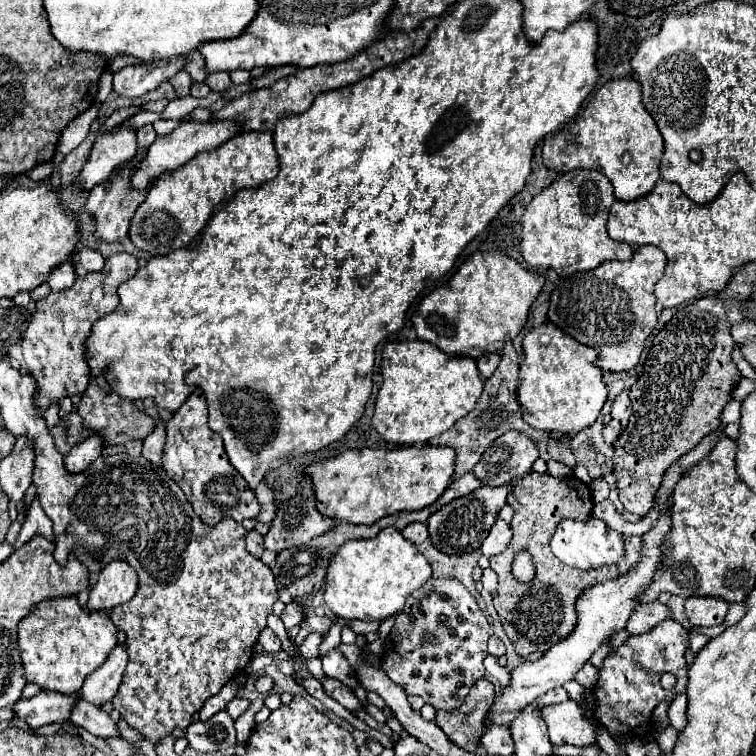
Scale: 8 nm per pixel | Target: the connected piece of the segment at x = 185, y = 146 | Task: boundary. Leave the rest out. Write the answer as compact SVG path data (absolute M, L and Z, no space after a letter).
M181 121L181 125L175 131L171 131L165 137L157 137L155 143L149 147L143 163L139 165L139 171L133 175L133 187L143 191L149 185L149 181L157 179L163 171L171 171L171 169L181 167L183 163L191 161L197 153L211 151L211 149L219 147L221 143L229 141L231 137L235 137L239 131L241 129L239 129L239 125L235 125L235 121L207 121L207 123L201 123L201 121Z

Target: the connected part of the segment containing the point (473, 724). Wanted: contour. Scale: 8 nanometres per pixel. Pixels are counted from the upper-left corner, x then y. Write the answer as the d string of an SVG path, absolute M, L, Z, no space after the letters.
M479 679L465 703L455 711L437 711L435 723L441 731L461 749L475 753L481 745L481 737L485 731L485 719L495 701L493 683L487 679Z

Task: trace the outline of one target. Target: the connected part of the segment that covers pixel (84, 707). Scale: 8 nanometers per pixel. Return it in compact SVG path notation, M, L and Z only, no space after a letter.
M79 699L79 701L75 703L73 713L71 713L71 721L73 721L77 727L83 727L85 731L89 731L91 735L101 737L101 739L119 737L117 723L109 717L109 713L105 713L103 709L87 703L85 699Z

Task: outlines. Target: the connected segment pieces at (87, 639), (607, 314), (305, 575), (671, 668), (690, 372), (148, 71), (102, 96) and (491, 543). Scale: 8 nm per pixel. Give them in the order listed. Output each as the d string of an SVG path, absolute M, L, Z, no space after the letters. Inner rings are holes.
M65 597L55 601L43 601L35 611L31 611L31 615L27 615L19 623L17 643L21 653L23 677L27 679L27 683L35 683L45 691L59 691L63 695L73 695L79 693L85 677L91 675L97 667L101 667L109 657L109 653L115 649L117 627L113 625L107 613L89 613L77 603L77 597Z
M645 245L629 261L603 265L563 277L549 297L547 321L579 343L599 351L595 365L603 371L629 371L639 363L643 343L657 323L653 287L663 277L667 257L659 247Z
M467 473L459 479L455 479L449 487L447 487L447 493L443 493L443 497L439 497L439 501L427 509L421 509L421 511L403 511L403 513L395 513L395 515L389 515L385 519L381 519L379 523L367 527L367 525L353 525L353 523L347 523L347 521L339 521L331 531L327 531L325 535L321 537L315 537L309 545L299 545L295 549L285 549L277 555L275 563L273 563L273 575L275 575L275 581L277 581L277 589L279 589L279 599L287 605L287 603L299 603L301 607L311 607L311 599L323 589L325 585L325 575L327 575L327 567L331 563L331 557L335 555L335 549L339 549L343 543L351 541L351 539L371 539L375 537L381 529L385 527L395 527L395 529L403 529L405 525L413 523L413 521L421 521L425 523L427 517L437 511L441 505L457 499L457 497L463 497L467 493L473 493L475 489L479 489L483 483L473 475L473 473Z
M667 619L639 637L629 637L615 653L605 657L605 663L599 669L599 681L593 687L593 693L597 697L595 719L607 727L613 739L619 739L629 731L643 735L645 731L649 731L655 705L659 701L673 699L675 693L685 693L689 679L689 665L685 661L687 635L689 631L685 627L681 627L673 619ZM663 673L673 673L677 677L673 691L665 691L661 687L659 681Z
M703 297L683 307L673 315L665 329L655 335L647 359L643 363L643 373L629 389L633 415L625 433L613 445L613 475L617 477L619 499L627 513L645 517L653 507L655 489L663 481L663 475L673 465L673 461L691 451L709 431L719 425L719 415L723 407L731 401L731 393L741 379L741 373L731 361L733 345L735 343L731 337L731 323L719 297Z
M177 57L163 67L123 67L121 71L113 73L113 91L123 97L143 97L147 91L153 91L161 81L169 81L175 73L183 71L185 63L185 57Z
M107 69L107 71L101 75L101 79L99 79L99 93L97 93L97 99L103 103L109 93L111 93L111 71Z
M497 519L487 535L487 539L483 541L483 547L481 547L481 553L487 555L487 557L493 557L493 555L499 555L503 553L503 549L509 545L511 541L511 527L509 523L505 523L503 519Z

